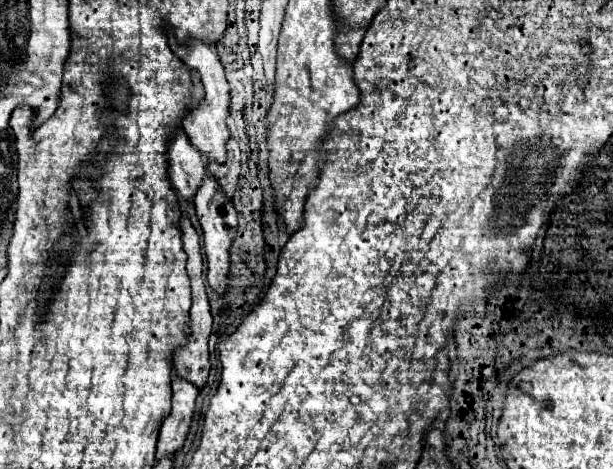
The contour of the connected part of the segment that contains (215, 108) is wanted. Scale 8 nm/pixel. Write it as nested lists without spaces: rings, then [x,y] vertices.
[[[169,31],[169,39],[171,39],[171,49],[175,49],[175,53],[179,55],[179,59],[187,65],[199,71],[201,81],[205,85],[205,99],[203,103],[195,109],[187,113],[187,119],[183,123],[183,131],[187,135],[187,139],[191,141],[191,145],[205,155],[205,163],[217,161],[223,163],[227,159],[227,141],[229,141],[229,127],[227,127],[227,117],[229,117],[229,83],[225,79],[223,73],[223,65],[219,61],[219,55],[213,47],[201,43],[201,41],[191,41],[187,47],[181,47],[175,43],[173,31]]]

